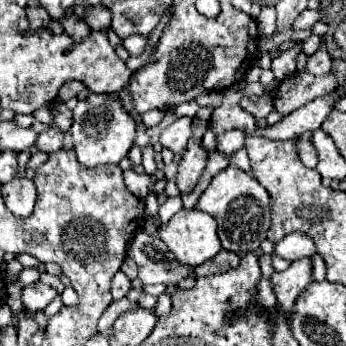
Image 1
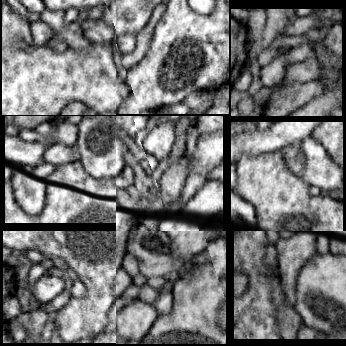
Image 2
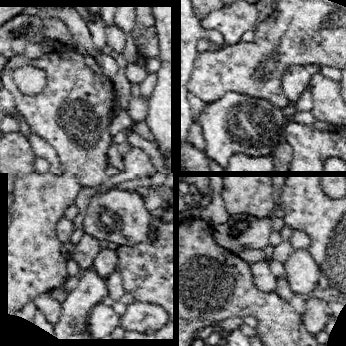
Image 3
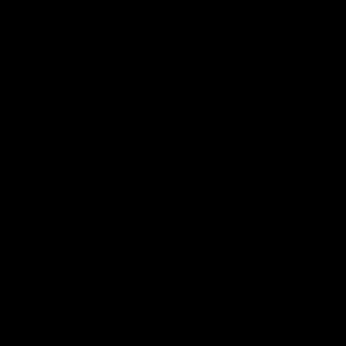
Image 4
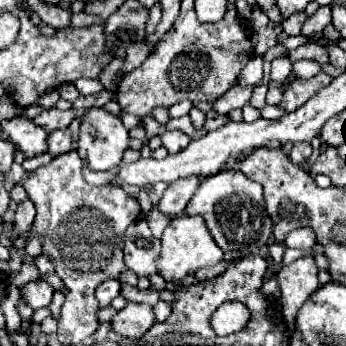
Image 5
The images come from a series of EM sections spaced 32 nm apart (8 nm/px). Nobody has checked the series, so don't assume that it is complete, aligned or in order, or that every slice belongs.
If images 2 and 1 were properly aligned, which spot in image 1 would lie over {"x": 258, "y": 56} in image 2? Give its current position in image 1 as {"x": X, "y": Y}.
{"x": 268, "y": 49}

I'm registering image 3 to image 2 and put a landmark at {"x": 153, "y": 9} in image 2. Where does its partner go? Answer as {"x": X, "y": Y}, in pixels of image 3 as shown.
{"x": 19, "y": 129}

